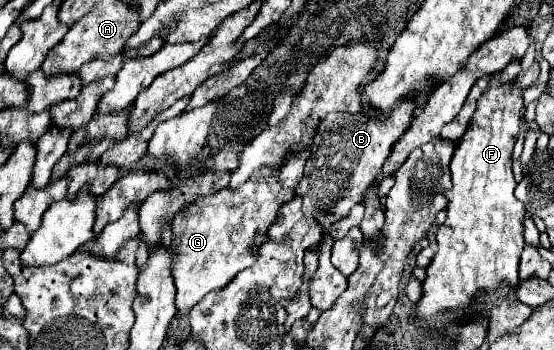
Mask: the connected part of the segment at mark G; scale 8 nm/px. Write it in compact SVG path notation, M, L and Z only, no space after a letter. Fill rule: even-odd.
M310 149L290 153L282 167L276 171L262 167L256 169L250 179L240 187L226 187L214 195L202 195L180 211L172 223L176 255L174 255L174 281L176 281L176 309L188 313L208 291L228 285L228 279L238 271L252 267L258 253L252 253L252 235L256 231L268 231L280 203L292 199L296 185L302 179L304 163Z

